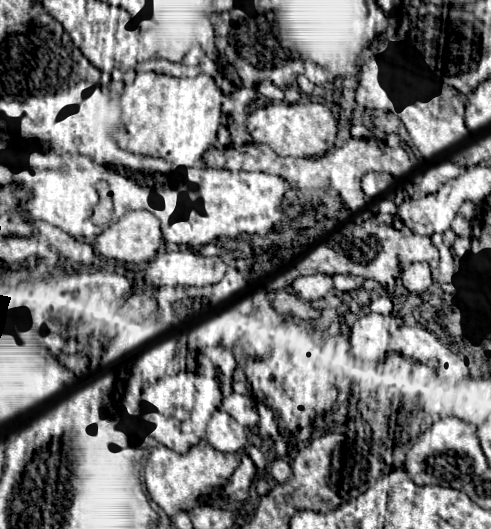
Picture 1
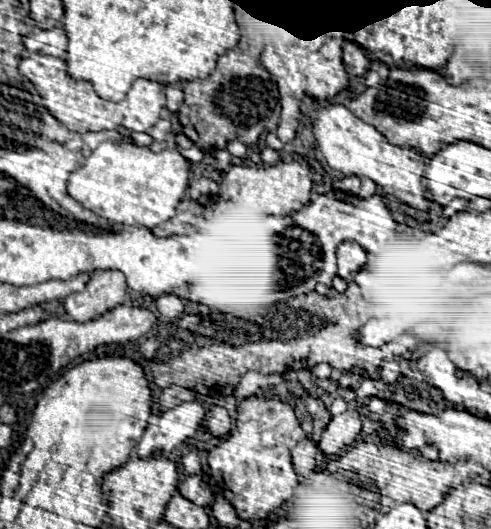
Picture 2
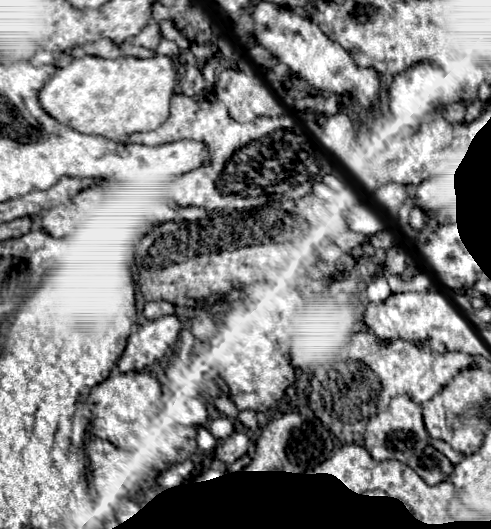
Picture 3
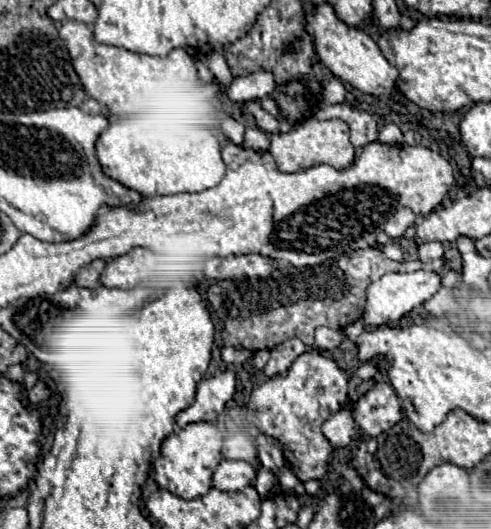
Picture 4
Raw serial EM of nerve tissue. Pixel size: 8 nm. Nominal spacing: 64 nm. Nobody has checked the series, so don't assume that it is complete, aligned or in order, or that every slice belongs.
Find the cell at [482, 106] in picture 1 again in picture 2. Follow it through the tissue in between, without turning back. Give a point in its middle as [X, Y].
[463, 170]

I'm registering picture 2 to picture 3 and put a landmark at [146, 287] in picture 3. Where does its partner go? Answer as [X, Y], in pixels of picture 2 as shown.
[164, 376]

